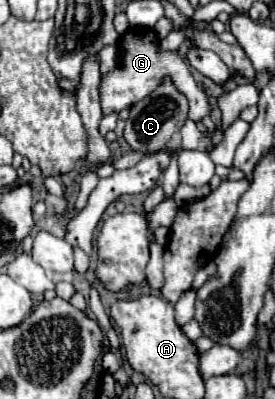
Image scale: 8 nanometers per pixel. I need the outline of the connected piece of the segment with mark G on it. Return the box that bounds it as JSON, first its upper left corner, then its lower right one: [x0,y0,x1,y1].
[101,27,209,123]

